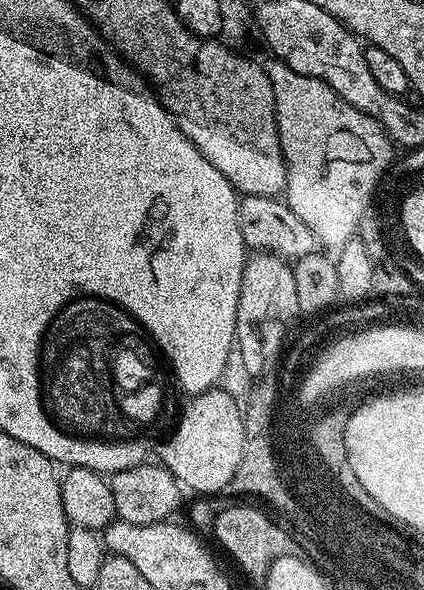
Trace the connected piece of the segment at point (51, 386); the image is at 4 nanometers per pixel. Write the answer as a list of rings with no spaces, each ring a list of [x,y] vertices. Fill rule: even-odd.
[[[78,296],[73,299],[73,301],[66,304],[66,306],[63,306],[61,308],[61,311],[56,314],[56,316],[53,318],[52,322],[49,323],[49,329],[45,331],[45,337],[41,343],[41,352],[39,355],[39,377],[41,380],[41,392],[43,395],[43,401],[47,407],[48,413],[52,415],[54,419],[66,431],[72,432],[74,435],[77,436],[84,436],[86,438],[95,438],[98,440],[137,440],[140,439],[142,436],[140,434],[153,434],[156,432],[156,430],[165,430],[168,431],[171,426],[171,418],[169,422],[169,410],[165,406],[145,406],[148,404],[148,402],[153,402],[157,398],[157,358],[159,362],[159,354],[158,351],[155,349],[154,343],[151,341],[148,334],[145,333],[144,330],[142,330],[141,325],[137,323],[135,319],[132,318],[132,316],[127,313],[127,311],[122,310],[120,306],[117,305],[116,302],[112,300],[106,300],[104,297],[101,296]]]

